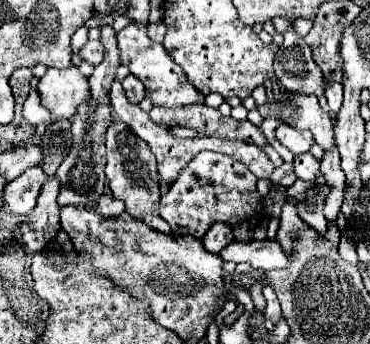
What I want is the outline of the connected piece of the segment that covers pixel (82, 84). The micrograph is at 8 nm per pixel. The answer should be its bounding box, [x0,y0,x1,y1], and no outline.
[38,66,90,120]

